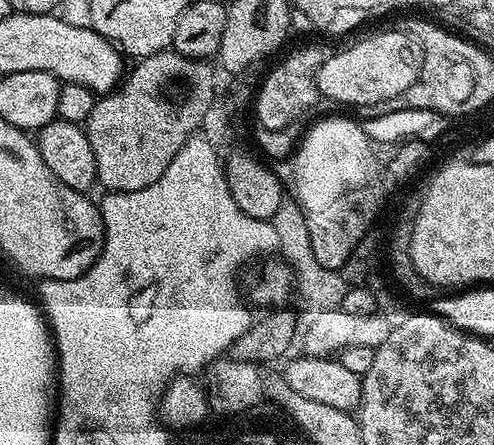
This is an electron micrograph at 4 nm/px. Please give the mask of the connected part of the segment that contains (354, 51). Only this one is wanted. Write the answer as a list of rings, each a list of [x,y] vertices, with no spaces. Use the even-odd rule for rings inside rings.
[[[397,31],[376,33],[365,41],[356,41],[349,49],[333,52],[332,57],[321,65],[317,83],[320,97],[341,101],[344,105],[355,107],[366,103],[384,102],[402,95],[406,87],[416,82],[420,73],[420,53],[406,34]],[[413,49],[413,50],[412,50]]]

